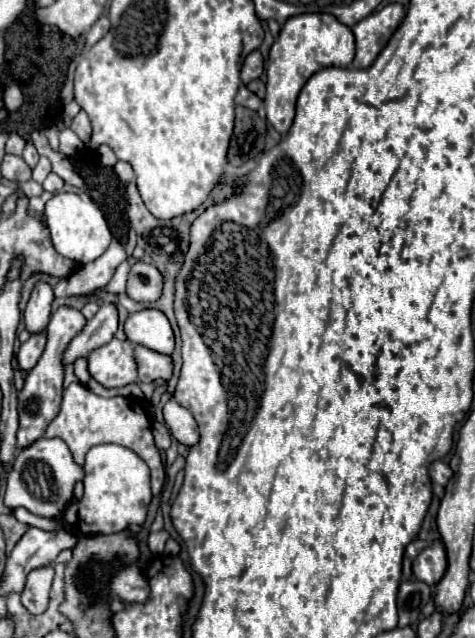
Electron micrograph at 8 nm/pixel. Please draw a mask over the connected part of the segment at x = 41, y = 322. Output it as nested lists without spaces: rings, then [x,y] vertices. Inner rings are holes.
[[[39,281],[31,291],[29,303],[23,311],[29,333],[37,333],[37,329],[45,329],[49,325],[51,303],[53,303],[53,287],[45,281]]]

